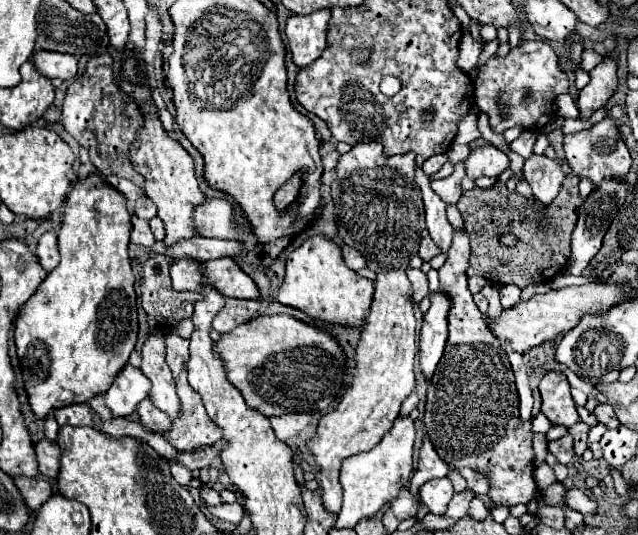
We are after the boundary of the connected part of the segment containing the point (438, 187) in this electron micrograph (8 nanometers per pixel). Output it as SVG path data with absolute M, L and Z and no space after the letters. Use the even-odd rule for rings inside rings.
M459 161L451 177L431 181L431 187L435 189L435 193L437 193L445 203L457 203L459 197L461 197L461 193L463 193L463 189L461 189L463 177L465 177L465 161Z

